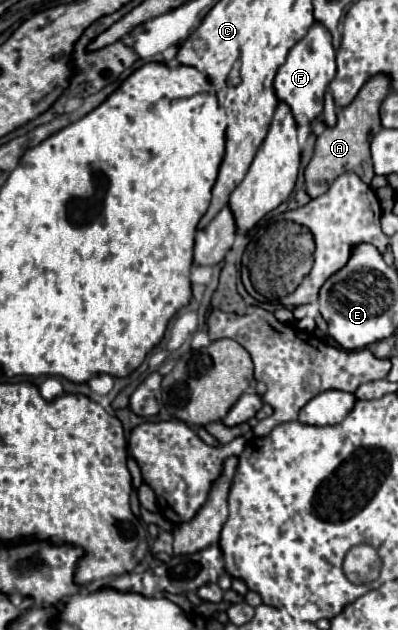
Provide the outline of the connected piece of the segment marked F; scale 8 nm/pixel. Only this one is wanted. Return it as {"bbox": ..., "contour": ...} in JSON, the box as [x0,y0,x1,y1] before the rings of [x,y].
{"bbox":[273,24,335,126],"contour":[[[313,24],[305,38],[301,38],[289,52],[287,62],[279,68],[273,90],[279,102],[285,102],[297,122],[297,126],[305,126],[319,118],[323,112],[323,96],[329,82],[335,78],[335,48],[331,44],[331,34],[321,26]]]}

